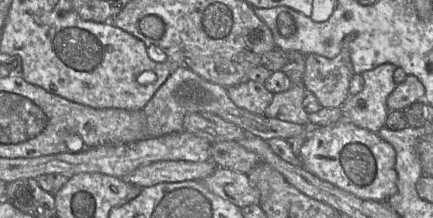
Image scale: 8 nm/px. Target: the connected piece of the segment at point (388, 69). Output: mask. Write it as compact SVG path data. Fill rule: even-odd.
M384 63L363 72L362 90L349 96L341 106L342 121L348 121L374 133L381 130L390 112L386 104L387 98L397 85L393 79L396 68L391 63Z

